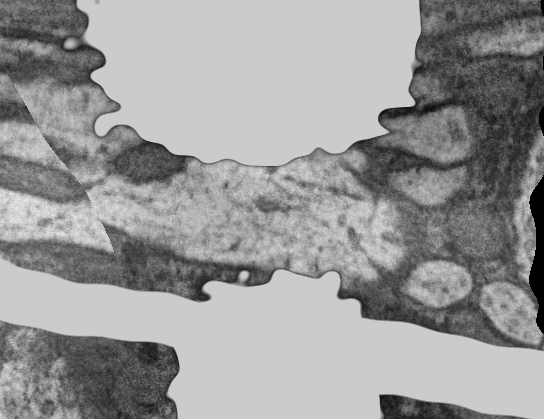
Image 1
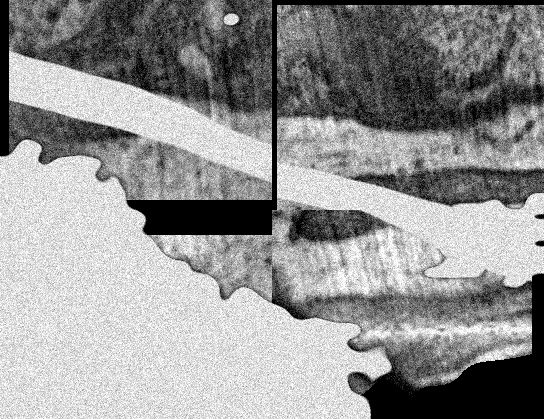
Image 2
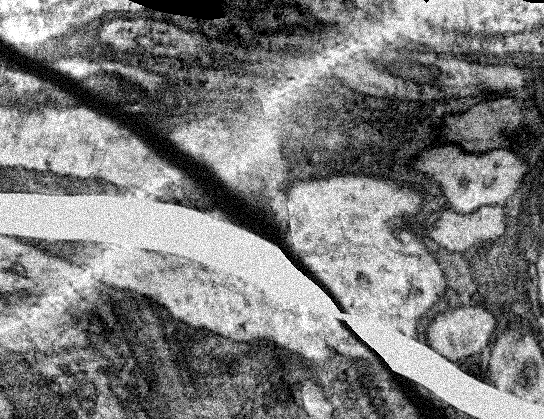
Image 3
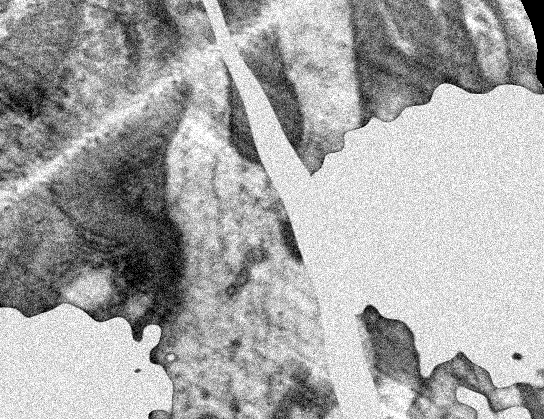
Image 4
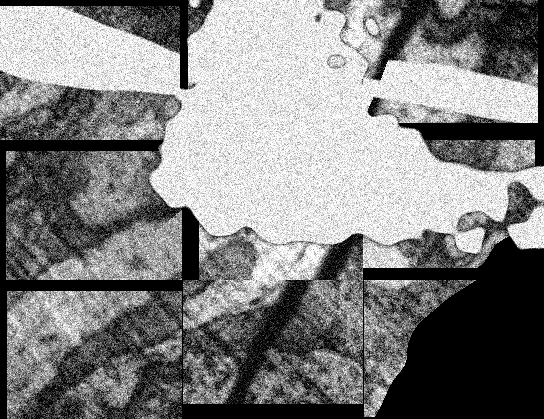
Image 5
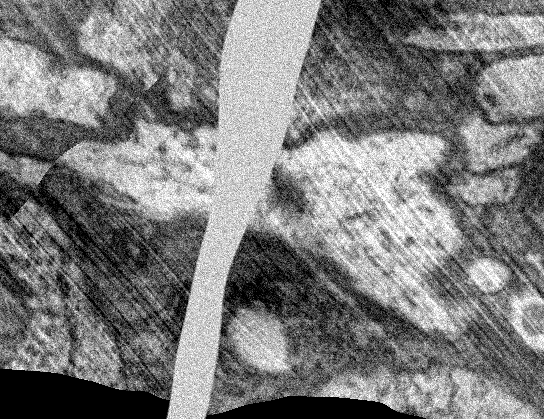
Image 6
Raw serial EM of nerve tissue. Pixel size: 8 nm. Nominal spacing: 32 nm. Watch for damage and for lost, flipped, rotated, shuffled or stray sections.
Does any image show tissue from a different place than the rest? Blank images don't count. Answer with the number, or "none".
none

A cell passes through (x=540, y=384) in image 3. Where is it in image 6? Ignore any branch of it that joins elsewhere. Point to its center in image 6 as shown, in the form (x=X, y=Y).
(x=533, y=323)

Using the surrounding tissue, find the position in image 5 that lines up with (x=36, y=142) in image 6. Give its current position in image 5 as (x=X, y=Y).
(x=177, y=311)

